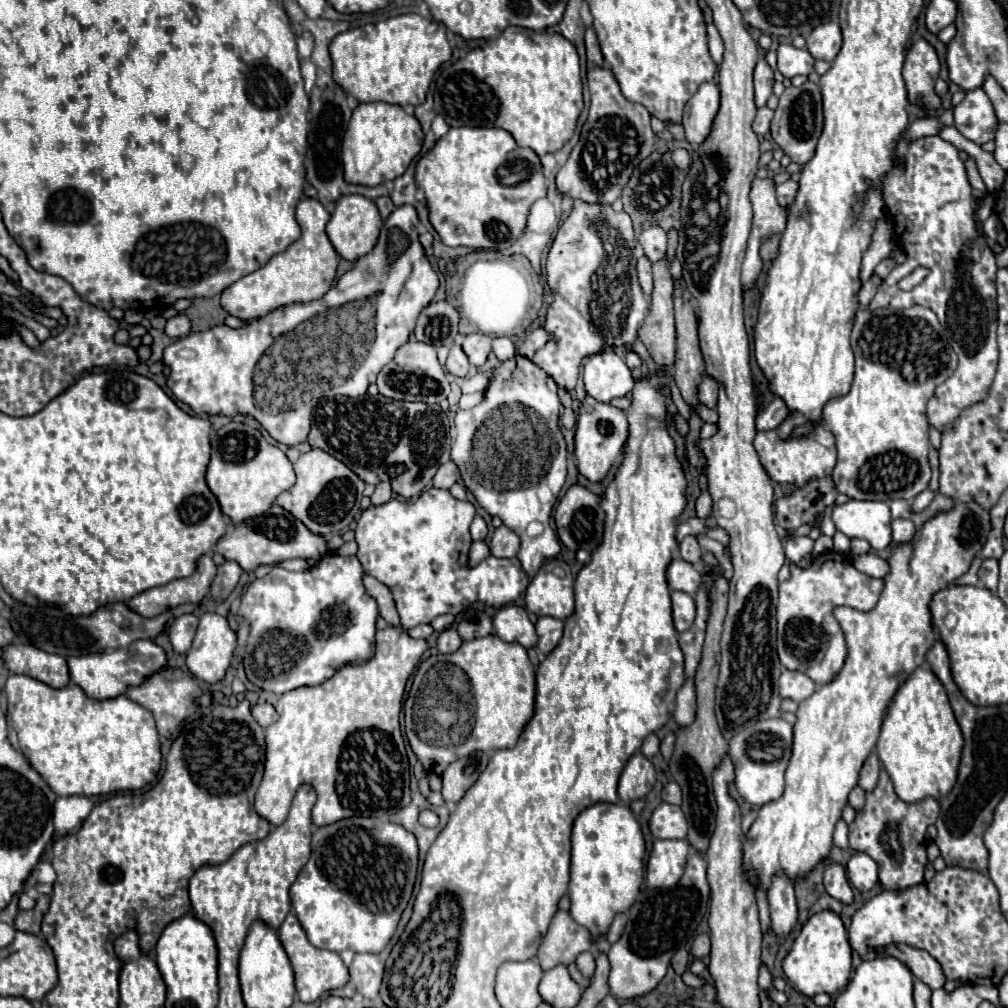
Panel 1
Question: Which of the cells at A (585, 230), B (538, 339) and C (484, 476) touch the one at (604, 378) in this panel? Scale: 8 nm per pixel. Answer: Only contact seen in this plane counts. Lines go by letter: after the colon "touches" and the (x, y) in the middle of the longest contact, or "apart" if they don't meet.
A: touches (601, 351)
B: apart
C: apart

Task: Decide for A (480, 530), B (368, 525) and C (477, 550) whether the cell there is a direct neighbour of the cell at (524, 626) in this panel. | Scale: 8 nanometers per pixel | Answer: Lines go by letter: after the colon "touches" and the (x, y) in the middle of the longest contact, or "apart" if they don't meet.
A: apart
B: touches (507, 604)
C: apart

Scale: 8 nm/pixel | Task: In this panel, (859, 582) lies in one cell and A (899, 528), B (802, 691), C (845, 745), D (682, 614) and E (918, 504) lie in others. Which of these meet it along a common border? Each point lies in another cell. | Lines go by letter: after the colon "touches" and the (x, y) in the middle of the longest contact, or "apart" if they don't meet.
A: apart
B: touches (801, 672)
C: touches (843, 631)
D: apart
E: apart

